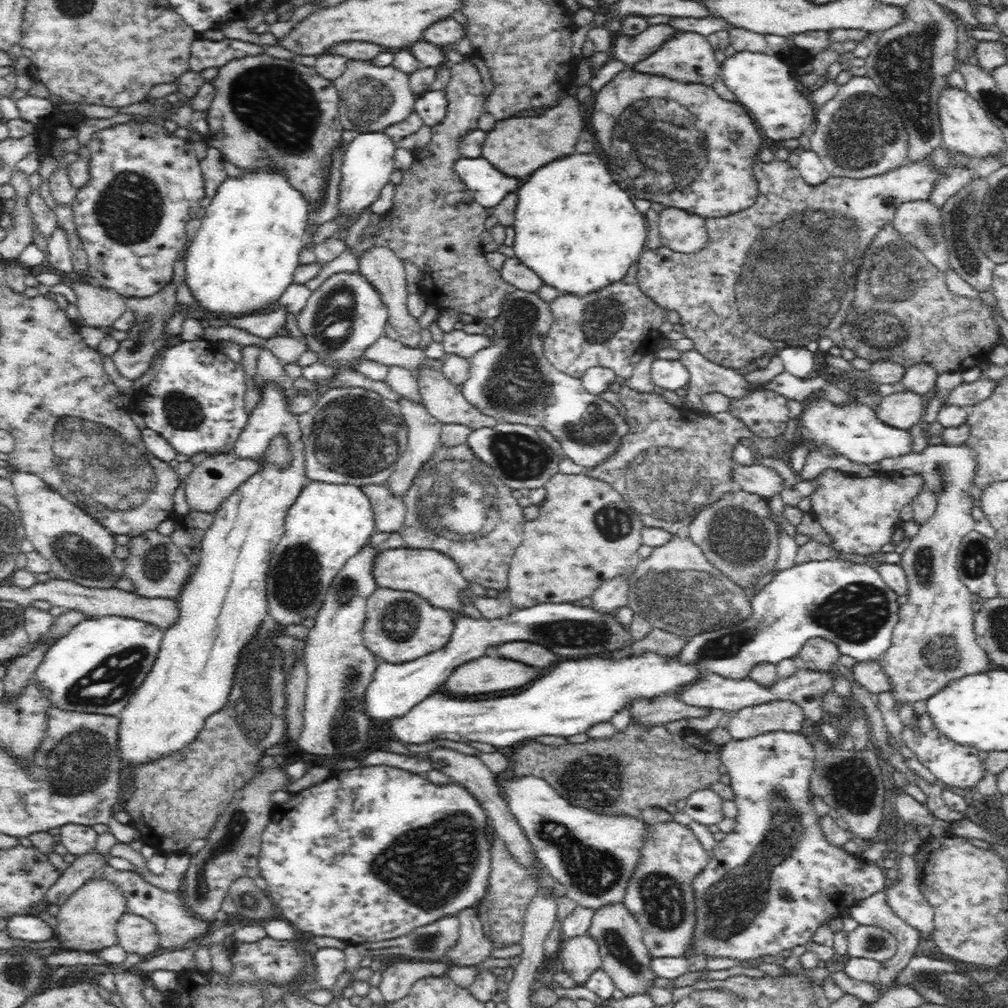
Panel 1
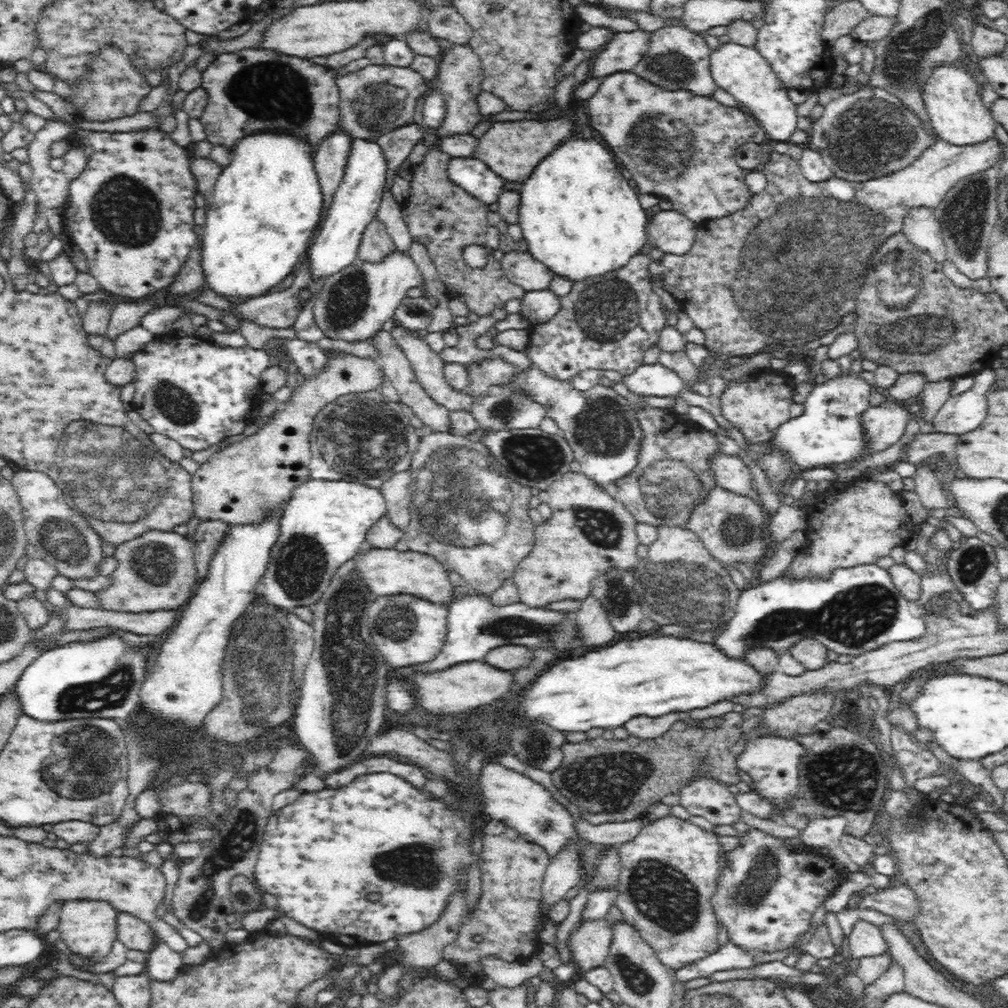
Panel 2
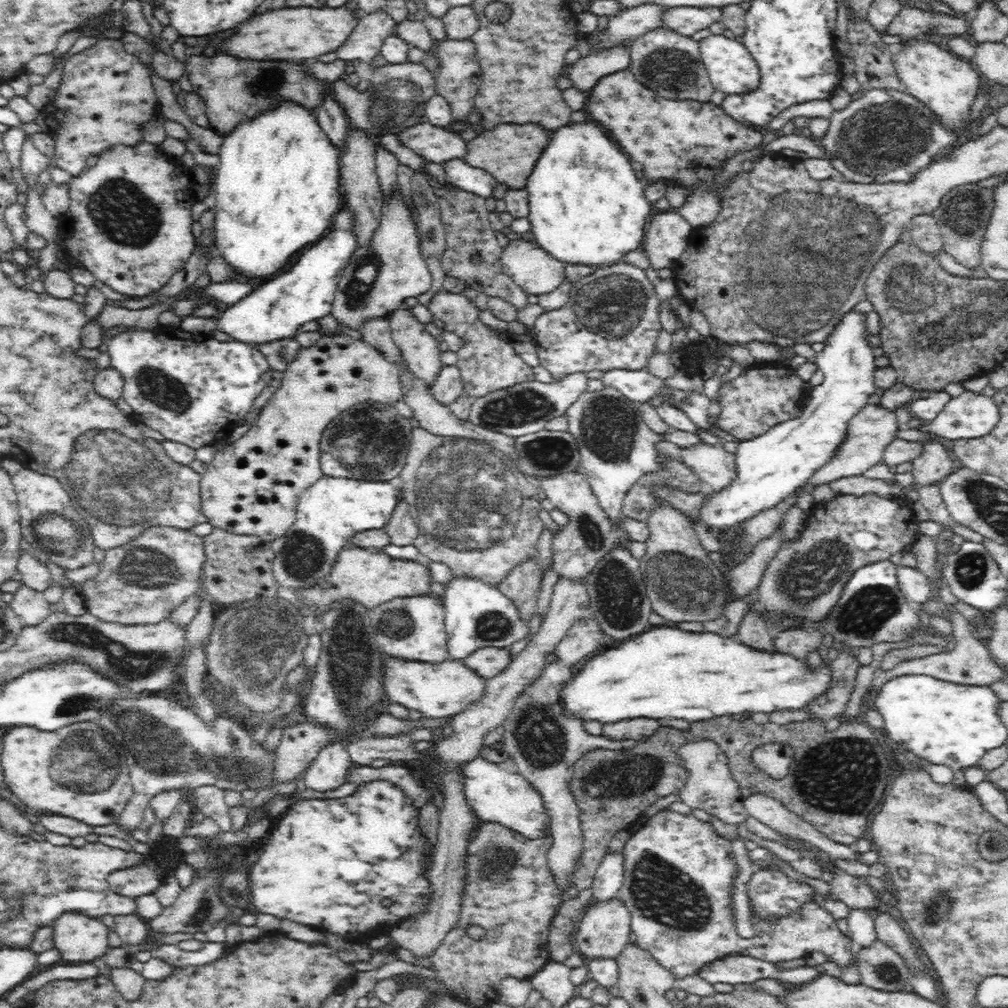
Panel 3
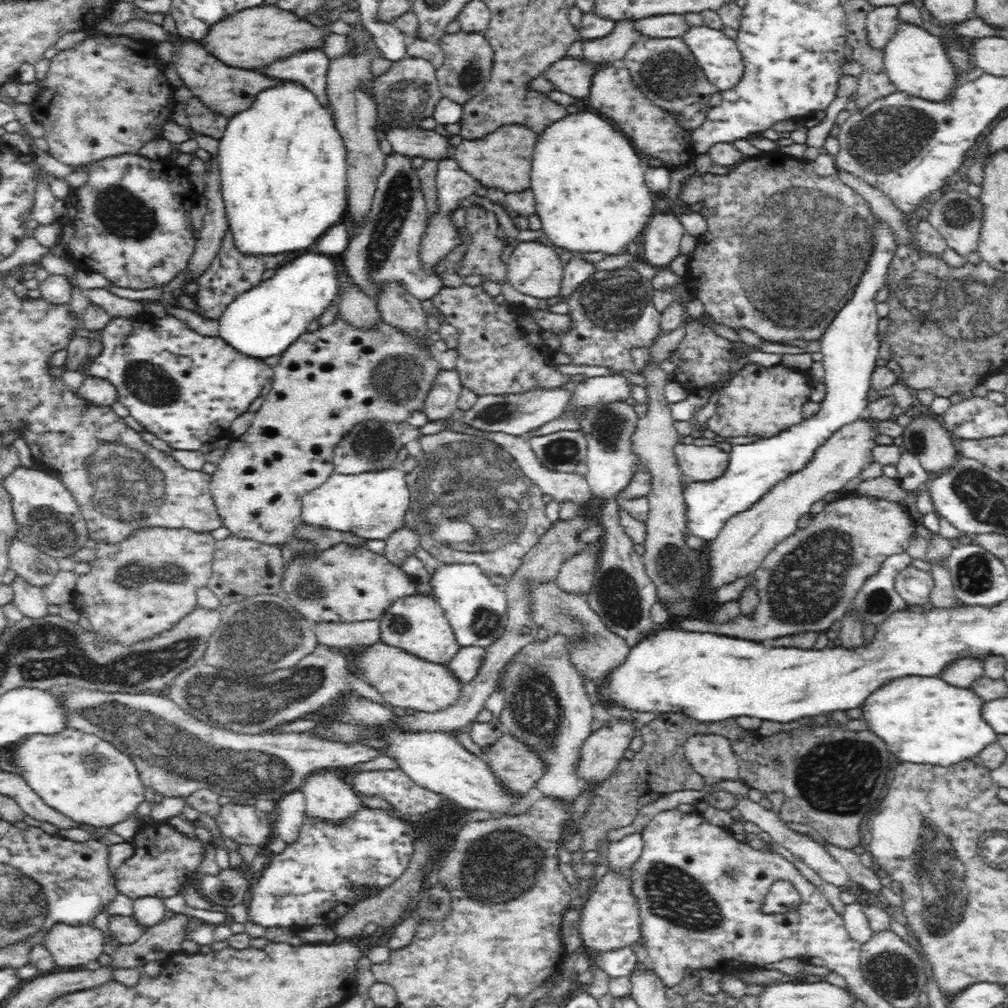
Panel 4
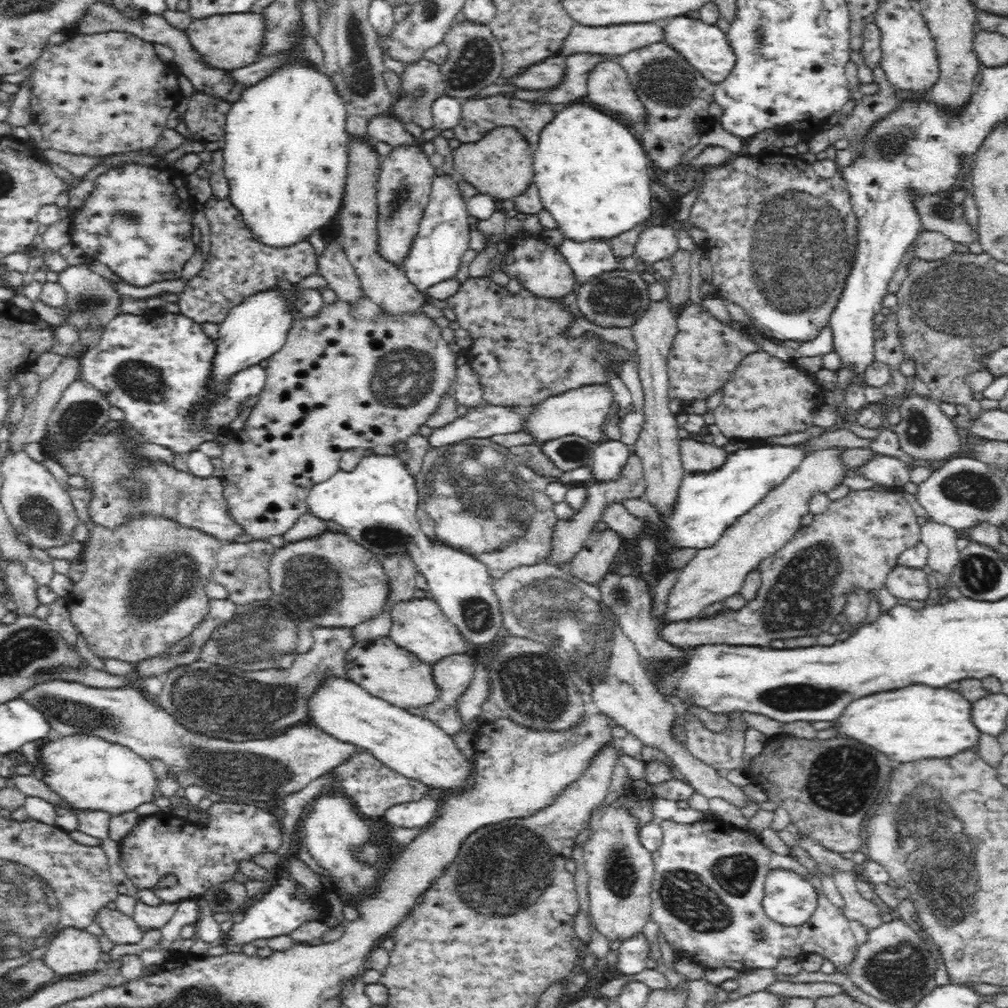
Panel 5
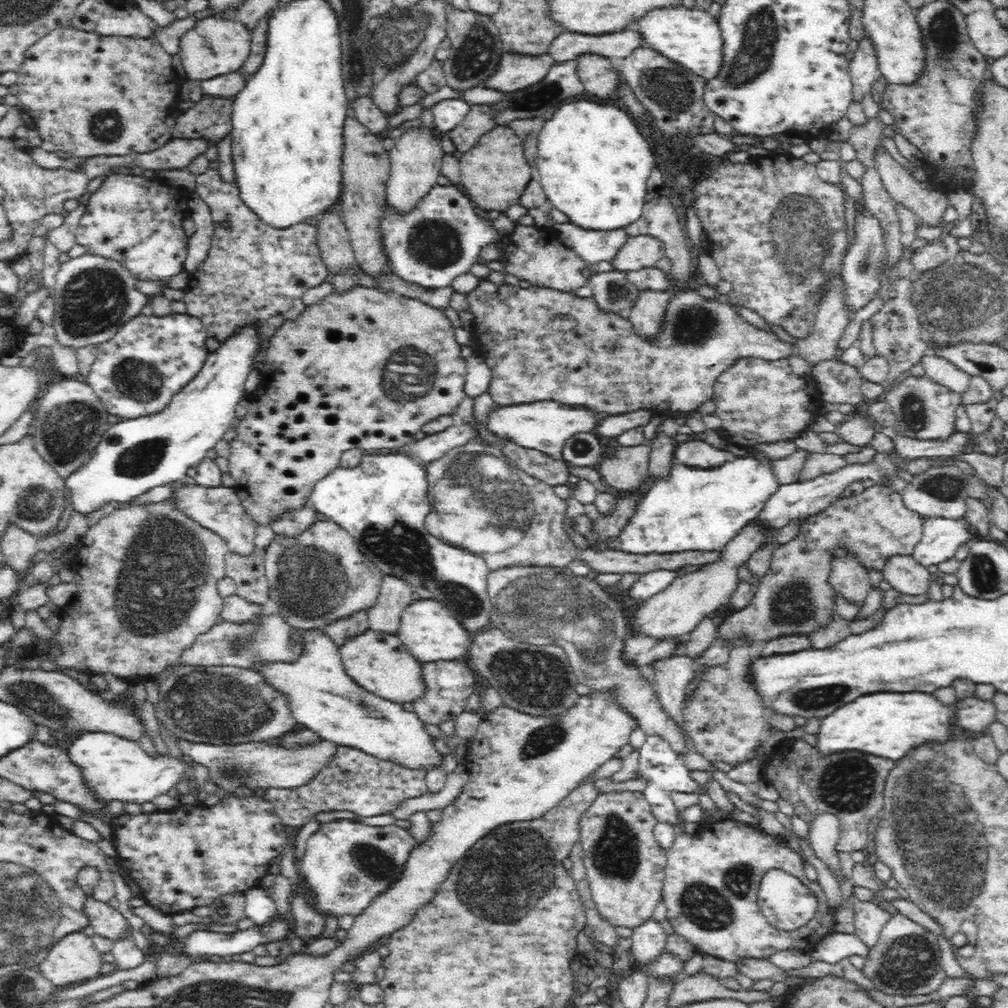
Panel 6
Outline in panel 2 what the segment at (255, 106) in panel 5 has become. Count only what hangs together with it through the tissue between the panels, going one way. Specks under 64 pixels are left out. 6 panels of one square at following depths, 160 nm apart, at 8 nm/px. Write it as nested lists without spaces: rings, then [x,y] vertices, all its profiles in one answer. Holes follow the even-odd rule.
[[[260,129],[240,137],[233,144],[230,164],[216,179],[212,206],[205,214],[202,229],[206,288],[220,297],[231,296],[246,301],[266,295],[294,273],[322,223],[324,193],[316,171],[316,150],[317,147],[304,135],[296,135],[288,129]]]

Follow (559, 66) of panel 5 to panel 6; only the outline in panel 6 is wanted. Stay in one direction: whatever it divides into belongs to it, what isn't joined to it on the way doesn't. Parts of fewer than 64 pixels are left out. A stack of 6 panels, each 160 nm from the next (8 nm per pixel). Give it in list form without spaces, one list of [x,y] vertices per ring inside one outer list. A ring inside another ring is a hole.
[[[505,52],[494,72],[483,80],[481,86],[505,93],[514,92],[542,80],[555,64],[548,53],[531,56],[530,53]]]

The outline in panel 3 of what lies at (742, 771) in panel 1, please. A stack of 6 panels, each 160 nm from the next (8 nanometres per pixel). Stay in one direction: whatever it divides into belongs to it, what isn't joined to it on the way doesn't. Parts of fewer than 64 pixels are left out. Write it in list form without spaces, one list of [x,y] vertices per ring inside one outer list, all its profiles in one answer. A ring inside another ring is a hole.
[[[764,744],[753,753],[753,764],[767,776],[780,780],[788,774],[793,758],[794,750],[789,745]],[[777,870],[754,872],[747,884],[750,908],[762,917],[780,918],[797,914],[802,903],[815,894],[810,885],[794,881]]]

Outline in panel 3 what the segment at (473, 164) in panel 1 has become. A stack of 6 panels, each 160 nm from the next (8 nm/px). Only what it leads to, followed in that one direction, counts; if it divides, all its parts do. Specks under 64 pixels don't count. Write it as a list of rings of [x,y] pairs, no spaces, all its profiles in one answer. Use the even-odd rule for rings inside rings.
[[[460,158],[443,162],[443,169],[449,185],[484,198],[492,196],[492,189],[497,185],[487,172],[468,166]]]

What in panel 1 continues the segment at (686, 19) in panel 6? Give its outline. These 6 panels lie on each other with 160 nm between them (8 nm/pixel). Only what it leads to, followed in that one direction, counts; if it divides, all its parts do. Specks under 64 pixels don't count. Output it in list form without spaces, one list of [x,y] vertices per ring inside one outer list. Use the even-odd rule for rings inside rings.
[[[746,49],[736,51],[736,54],[728,56],[719,66],[719,76],[724,84],[730,88],[736,96],[735,101],[742,105],[754,122],[760,126],[760,130],[772,140],[798,139],[802,134],[809,134],[812,129],[812,122],[816,115],[816,109],[805,91],[796,89],[795,67],[785,64],[784,61],[768,52],[750,52]]]

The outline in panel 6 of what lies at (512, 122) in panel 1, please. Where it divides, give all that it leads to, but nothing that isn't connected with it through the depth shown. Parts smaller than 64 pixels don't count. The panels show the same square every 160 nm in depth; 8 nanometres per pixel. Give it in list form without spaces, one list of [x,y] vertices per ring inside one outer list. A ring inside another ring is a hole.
[[[496,126],[485,132],[476,146],[464,152],[459,160],[460,184],[471,202],[484,212],[504,213],[510,206],[519,204],[519,199],[527,184],[535,176],[535,171],[527,163],[523,144],[519,136],[508,126]]]

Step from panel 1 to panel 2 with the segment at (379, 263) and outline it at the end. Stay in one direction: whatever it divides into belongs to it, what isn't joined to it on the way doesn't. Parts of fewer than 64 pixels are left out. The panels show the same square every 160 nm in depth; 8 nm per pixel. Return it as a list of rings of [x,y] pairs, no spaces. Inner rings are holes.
[[[374,215],[366,225],[362,235],[362,242],[358,250],[358,257],[364,261],[382,260],[396,246],[386,231],[386,225]]]

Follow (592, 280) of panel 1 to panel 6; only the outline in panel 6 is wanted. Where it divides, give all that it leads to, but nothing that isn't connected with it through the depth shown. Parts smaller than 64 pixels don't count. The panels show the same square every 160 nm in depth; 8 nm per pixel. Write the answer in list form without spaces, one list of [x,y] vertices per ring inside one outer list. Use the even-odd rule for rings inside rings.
[[[578,100],[555,109],[551,118],[544,121],[538,135],[536,175],[546,193],[548,206],[568,215],[572,223],[590,230],[614,230],[632,224],[642,214],[647,180],[652,168],[659,165],[653,147],[636,128],[636,122],[618,106]]]

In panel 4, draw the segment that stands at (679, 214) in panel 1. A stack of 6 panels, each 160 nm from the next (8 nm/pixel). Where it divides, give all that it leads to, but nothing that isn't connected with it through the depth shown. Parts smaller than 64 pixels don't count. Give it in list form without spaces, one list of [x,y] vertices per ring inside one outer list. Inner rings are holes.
[[[657,211],[639,237],[641,260],[656,267],[667,267],[680,256],[680,240],[684,232],[679,217]]]

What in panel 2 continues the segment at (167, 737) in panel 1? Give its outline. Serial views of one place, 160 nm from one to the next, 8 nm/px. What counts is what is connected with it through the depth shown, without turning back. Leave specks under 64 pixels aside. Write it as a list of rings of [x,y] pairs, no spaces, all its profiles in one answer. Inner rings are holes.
[[[276,510],[276,514],[264,522],[264,524],[246,524],[246,526],[231,526],[228,524],[228,537],[216,550],[209,563],[208,575],[199,582],[198,592],[190,604],[186,604],[182,609],[182,616],[178,618],[178,624],[170,628],[166,640],[162,642],[153,664],[148,668],[147,675],[140,690],[140,703],[154,715],[162,719],[180,720],[186,723],[186,727],[198,727],[202,725],[205,716],[214,705],[222,698],[221,664],[225,648],[228,645],[231,624],[234,619],[246,608],[247,604],[254,603],[260,598],[260,593],[256,592],[256,586],[260,584],[260,578],[267,567],[267,560],[272,546],[279,536],[279,520],[281,510]]]

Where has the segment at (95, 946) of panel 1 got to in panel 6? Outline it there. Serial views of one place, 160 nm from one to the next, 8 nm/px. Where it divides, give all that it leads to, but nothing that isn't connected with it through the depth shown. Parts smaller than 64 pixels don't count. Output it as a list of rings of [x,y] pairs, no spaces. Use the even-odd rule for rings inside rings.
[[[82,931],[72,932],[72,934],[62,937],[48,948],[46,958],[36,967],[46,980],[56,988],[65,989],[72,984],[84,983],[87,980],[94,980],[101,975],[102,953],[94,946],[90,936]]]

